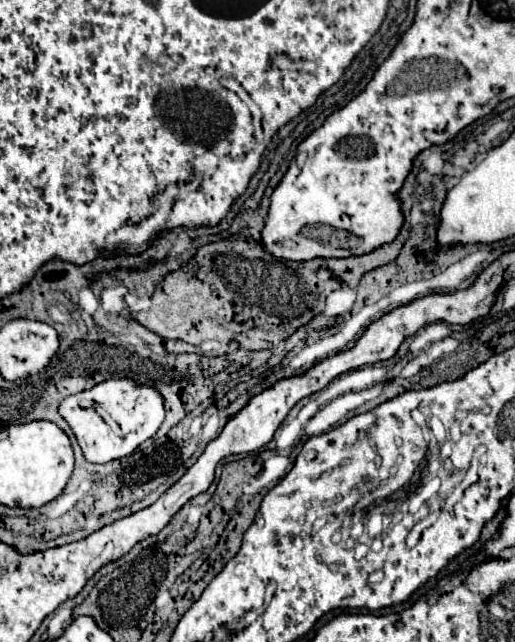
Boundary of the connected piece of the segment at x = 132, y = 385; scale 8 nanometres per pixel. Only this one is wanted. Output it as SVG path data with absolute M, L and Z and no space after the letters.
M108 380L94 386L92 390L84 390L80 394L68 396L60 404L62 418L72 428L86 460L94 464L106 464L110 460L132 454L142 442L146 442L156 434L156 430L162 426L166 416L164 398L154 386L128 380L128 404L122 402L116 406L110 388L104 384L108 384Z

